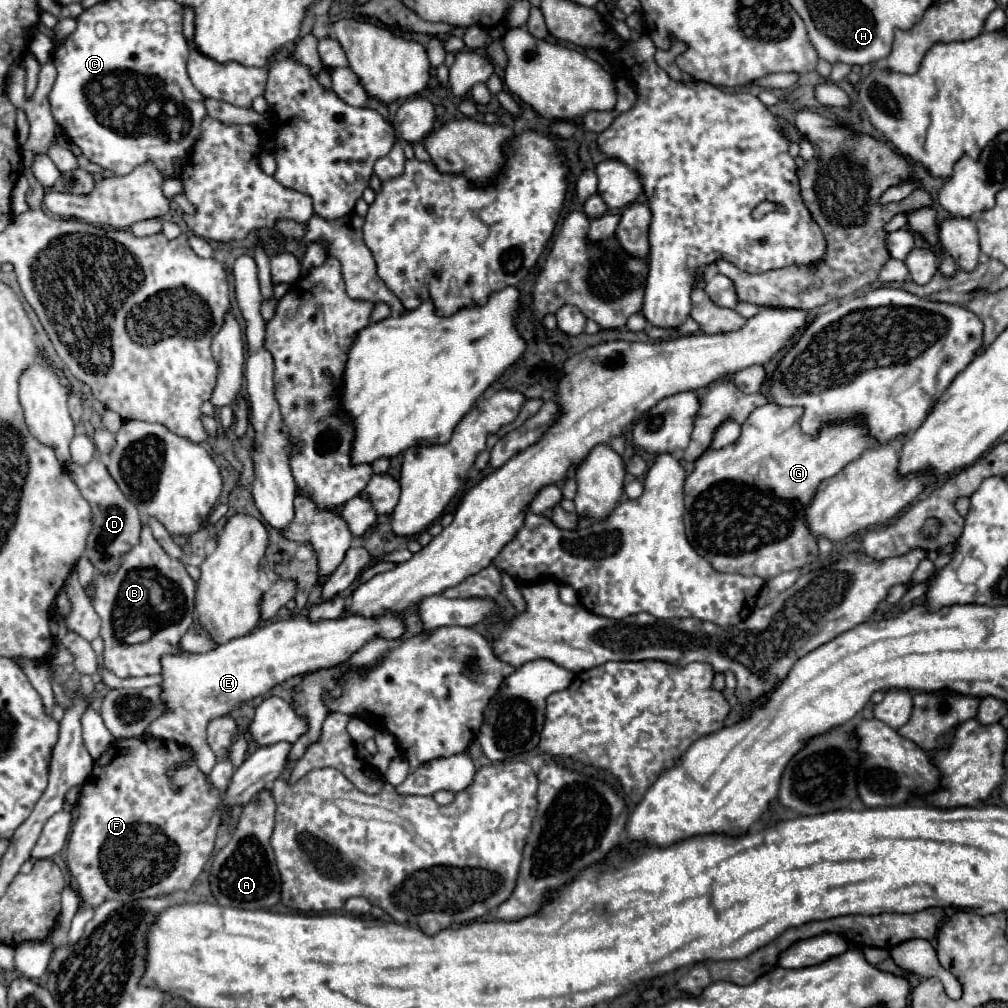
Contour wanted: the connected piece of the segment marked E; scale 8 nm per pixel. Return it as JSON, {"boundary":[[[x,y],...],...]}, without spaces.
{"boundary":[[[386,614],[378,620],[340,616],[336,620],[320,622],[310,622],[306,616],[298,616],[254,628],[254,632],[220,644],[204,654],[178,652],[162,656],[160,700],[166,710],[148,726],[146,734],[192,746],[198,756],[196,760],[200,770],[208,776],[216,764],[216,756],[206,744],[206,726],[210,720],[230,714],[240,704],[266,694],[276,684],[282,684],[292,676],[304,676],[312,670],[330,668],[344,662],[374,636],[398,638],[402,632],[404,624],[396,614]]]}

